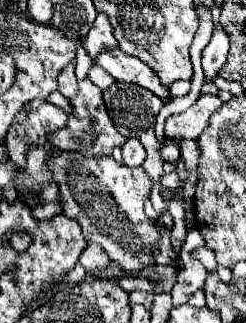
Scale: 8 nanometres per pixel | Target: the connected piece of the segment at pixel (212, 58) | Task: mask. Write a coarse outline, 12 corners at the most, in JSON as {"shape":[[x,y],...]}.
{"shape":[[216,24],[202,52],[206,82],[218,76],[230,48],[228,34]]}

